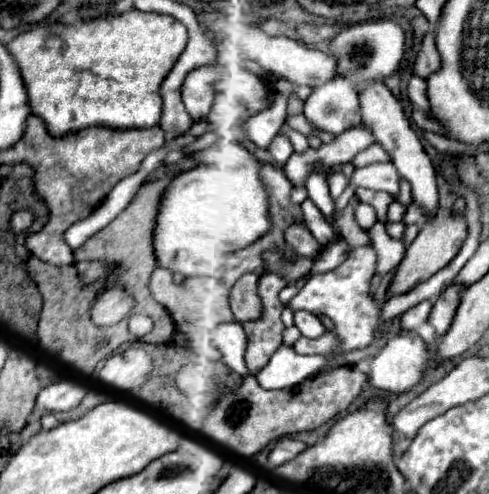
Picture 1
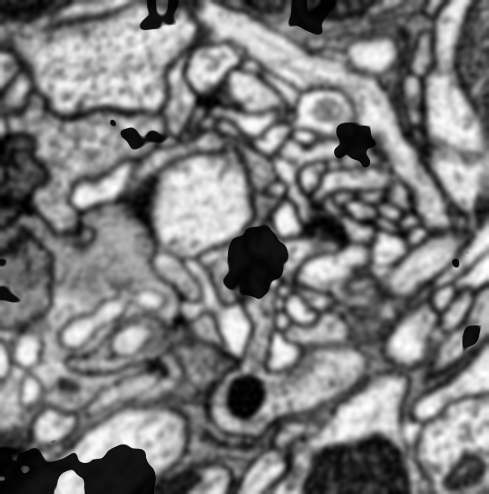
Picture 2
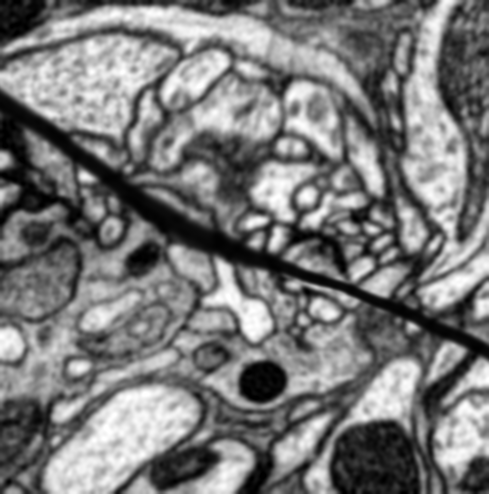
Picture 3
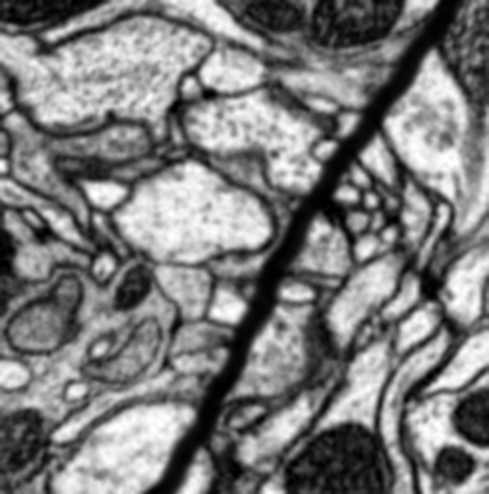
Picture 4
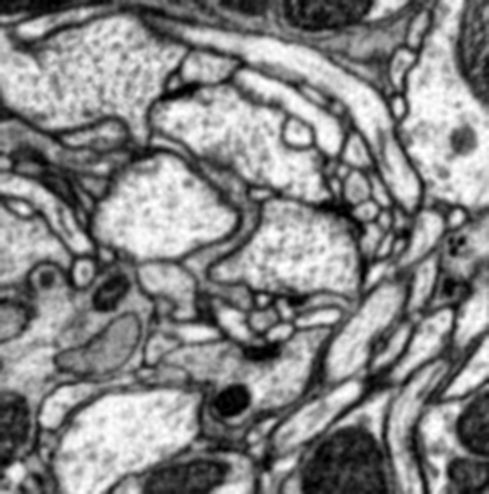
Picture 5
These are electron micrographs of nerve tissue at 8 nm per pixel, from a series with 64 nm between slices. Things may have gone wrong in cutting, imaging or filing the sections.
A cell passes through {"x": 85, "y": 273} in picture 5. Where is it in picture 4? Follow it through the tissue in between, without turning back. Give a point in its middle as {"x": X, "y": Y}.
{"x": 104, "y": 264}

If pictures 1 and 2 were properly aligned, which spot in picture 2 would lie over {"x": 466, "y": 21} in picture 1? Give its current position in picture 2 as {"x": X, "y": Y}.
{"x": 466, "y": 27}

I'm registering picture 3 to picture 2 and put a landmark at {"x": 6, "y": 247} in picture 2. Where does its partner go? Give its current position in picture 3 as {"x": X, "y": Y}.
{"x": 34, "y": 237}

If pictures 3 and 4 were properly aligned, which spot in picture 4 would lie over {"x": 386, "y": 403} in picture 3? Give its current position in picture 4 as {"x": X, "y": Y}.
{"x": 353, "y": 408}

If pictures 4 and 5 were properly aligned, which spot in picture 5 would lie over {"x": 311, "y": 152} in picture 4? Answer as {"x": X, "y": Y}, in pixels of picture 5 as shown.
{"x": 287, "y": 135}

